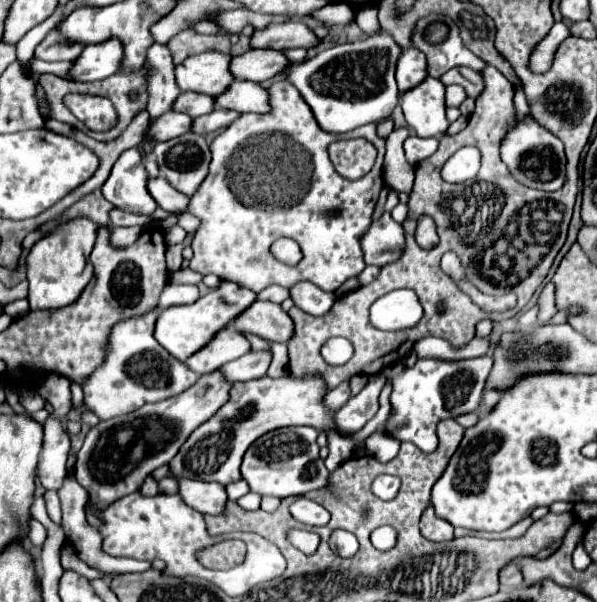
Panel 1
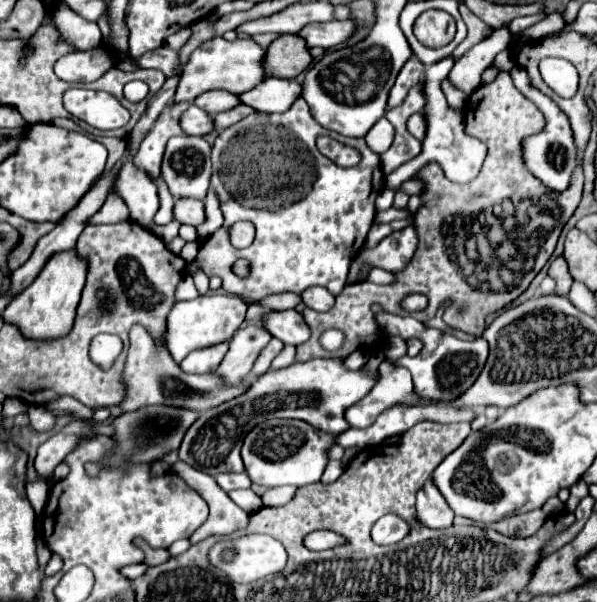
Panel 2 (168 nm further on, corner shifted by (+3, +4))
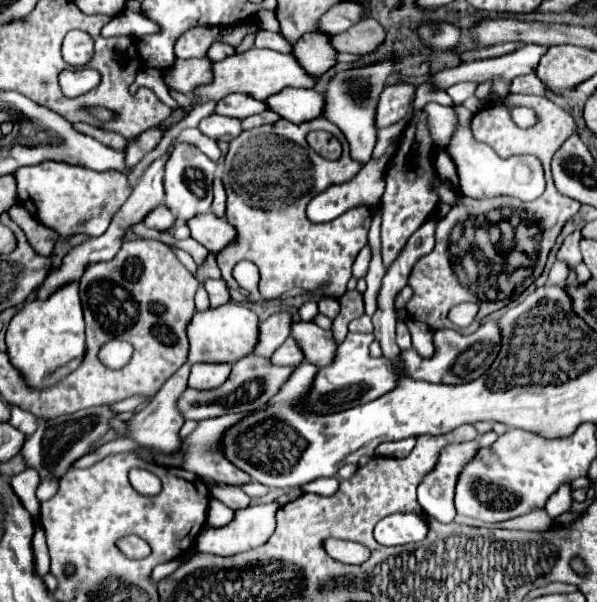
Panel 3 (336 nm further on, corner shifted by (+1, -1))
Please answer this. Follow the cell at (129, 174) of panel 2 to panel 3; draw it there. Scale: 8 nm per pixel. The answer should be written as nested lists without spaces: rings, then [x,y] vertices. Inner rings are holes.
[[[156,206],[144,216],[144,226],[154,228],[154,230],[166,230],[174,224],[174,214],[166,206]]]

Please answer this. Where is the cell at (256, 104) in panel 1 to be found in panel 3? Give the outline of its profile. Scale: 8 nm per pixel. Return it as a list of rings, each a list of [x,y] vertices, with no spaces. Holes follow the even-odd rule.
[[[284,88],[264,100],[266,106],[276,112],[280,118],[286,118],[294,124],[316,118],[322,114],[324,98],[312,88]]]

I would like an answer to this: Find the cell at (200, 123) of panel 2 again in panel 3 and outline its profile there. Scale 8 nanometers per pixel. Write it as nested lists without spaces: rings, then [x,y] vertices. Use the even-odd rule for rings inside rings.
[[[210,114],[210,116],[202,118],[198,128],[202,134],[206,134],[208,138],[212,138],[216,142],[230,142],[232,138],[236,138],[242,132],[238,118],[226,118],[226,116],[218,116],[218,114]]]

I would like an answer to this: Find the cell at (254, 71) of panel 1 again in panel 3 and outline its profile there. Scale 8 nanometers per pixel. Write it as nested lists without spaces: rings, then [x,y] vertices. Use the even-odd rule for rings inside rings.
[[[308,32],[292,48],[298,64],[314,78],[322,76],[330,66],[336,64],[336,50],[330,46],[328,36],[324,34]]]

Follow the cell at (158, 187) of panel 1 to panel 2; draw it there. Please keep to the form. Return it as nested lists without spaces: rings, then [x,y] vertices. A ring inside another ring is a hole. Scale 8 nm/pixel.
[[[178,199],[174,207],[174,217],[184,225],[202,225],[206,221],[204,203],[198,199]]]

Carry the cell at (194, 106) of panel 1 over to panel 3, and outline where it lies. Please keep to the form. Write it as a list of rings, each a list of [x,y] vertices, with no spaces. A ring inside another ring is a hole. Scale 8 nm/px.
[[[230,94],[216,104],[218,114],[238,118],[238,120],[242,120],[246,116],[252,116],[252,114],[260,114],[264,110],[266,110],[264,102],[258,102],[258,100],[254,100],[246,94]]]

